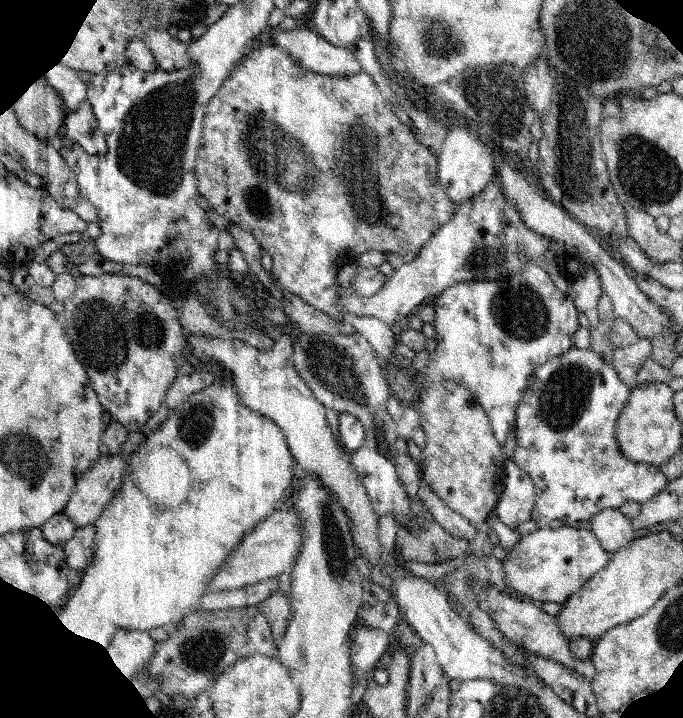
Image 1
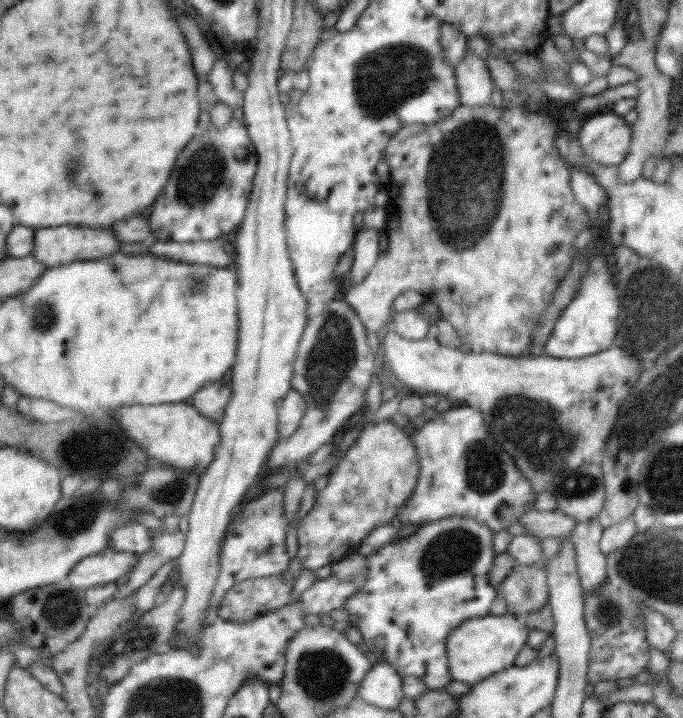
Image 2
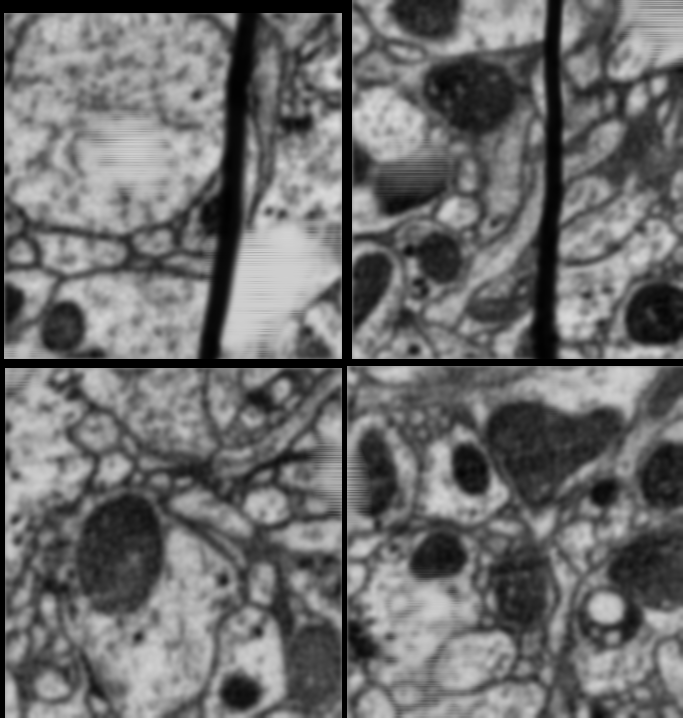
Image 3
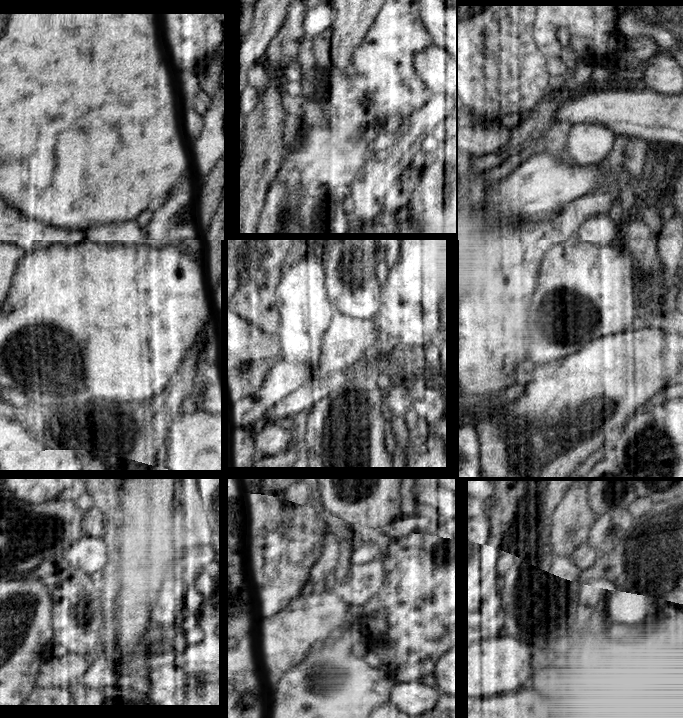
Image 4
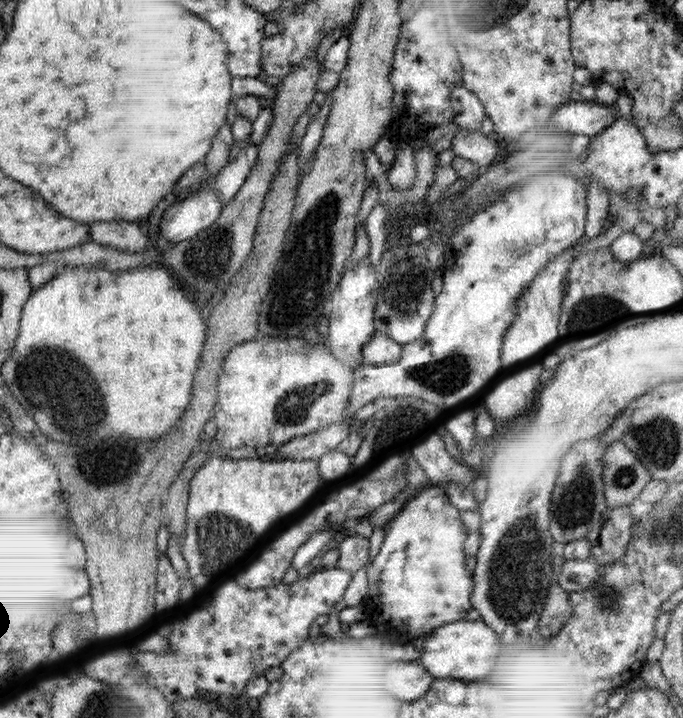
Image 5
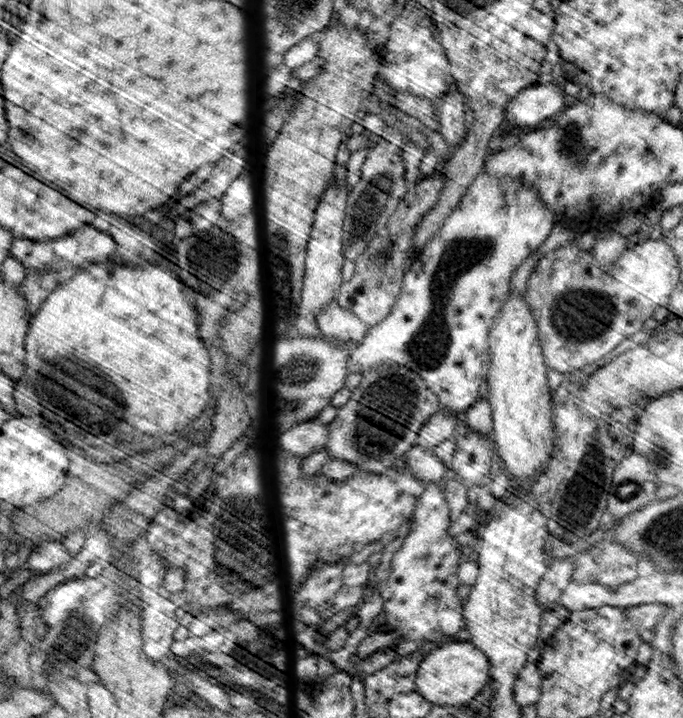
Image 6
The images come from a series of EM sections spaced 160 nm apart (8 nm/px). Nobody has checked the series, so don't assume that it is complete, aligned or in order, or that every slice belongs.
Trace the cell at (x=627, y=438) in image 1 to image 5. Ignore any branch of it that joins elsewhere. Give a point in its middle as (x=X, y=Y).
(x=466, y=650)

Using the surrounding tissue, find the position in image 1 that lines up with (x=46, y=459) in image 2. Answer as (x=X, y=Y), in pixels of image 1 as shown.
(x=235, y=652)

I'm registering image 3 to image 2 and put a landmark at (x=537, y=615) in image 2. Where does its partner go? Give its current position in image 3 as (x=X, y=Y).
(x=533, y=621)

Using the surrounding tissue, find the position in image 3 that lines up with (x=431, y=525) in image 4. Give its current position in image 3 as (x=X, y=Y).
(x=449, y=532)

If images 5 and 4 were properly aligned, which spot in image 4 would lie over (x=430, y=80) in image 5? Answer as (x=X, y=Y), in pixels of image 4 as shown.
(x=413, y=60)

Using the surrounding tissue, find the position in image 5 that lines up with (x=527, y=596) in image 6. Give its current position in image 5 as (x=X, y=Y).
(x=530, y=582)

